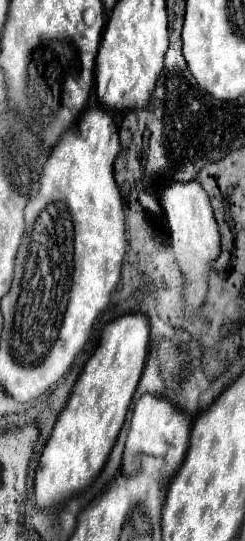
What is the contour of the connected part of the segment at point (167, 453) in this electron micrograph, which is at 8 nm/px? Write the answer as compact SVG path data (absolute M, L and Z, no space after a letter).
M144 394L138 404L134 406L134 414L130 420L130 432L126 438L126 448L124 448L124 470L122 472L134 472L136 468L136 456L148 454L148 456L160 456L164 458L164 478L170 480L174 472L182 466L182 460L188 450L188 440L190 440L190 426L192 420L188 420L186 414L170 406L164 398Z

